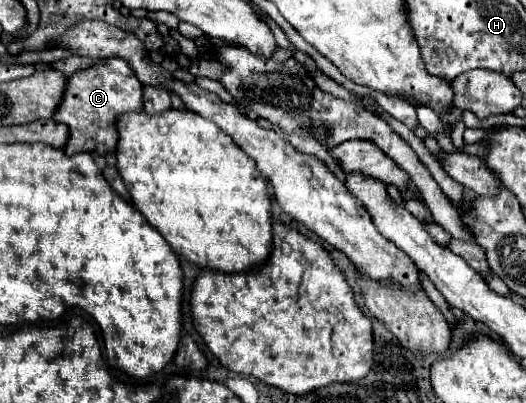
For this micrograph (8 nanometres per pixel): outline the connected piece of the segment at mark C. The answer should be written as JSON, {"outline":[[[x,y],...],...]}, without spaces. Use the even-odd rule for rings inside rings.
{"outline":[[[109,58],[103,66],[93,66],[89,70],[77,70],[69,78],[67,96],[55,112],[55,120],[71,128],[71,142],[67,142],[65,154],[75,156],[79,152],[87,154],[115,154],[119,132],[117,118],[127,112],[143,110],[143,86],[139,84],[135,72],[123,58]]]}

